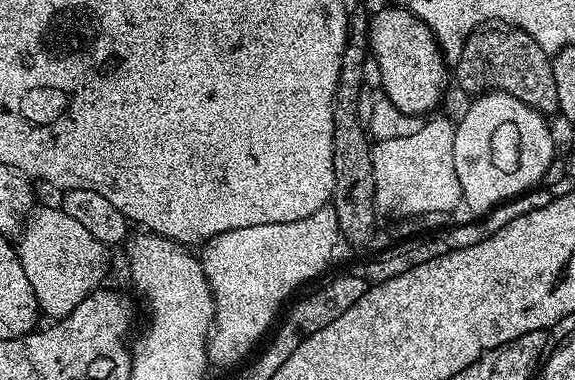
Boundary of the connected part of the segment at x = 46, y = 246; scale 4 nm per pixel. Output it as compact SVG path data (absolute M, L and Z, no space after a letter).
M41 207L30 211L20 232L21 243L16 244L23 273L31 281L31 289L37 298L38 308L54 320L70 315L93 291L102 286L109 271L109 255L106 244L101 243L75 217L53 207Z

